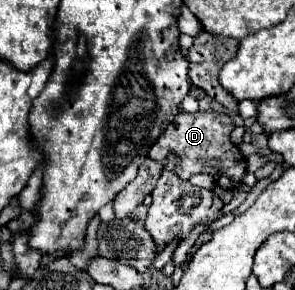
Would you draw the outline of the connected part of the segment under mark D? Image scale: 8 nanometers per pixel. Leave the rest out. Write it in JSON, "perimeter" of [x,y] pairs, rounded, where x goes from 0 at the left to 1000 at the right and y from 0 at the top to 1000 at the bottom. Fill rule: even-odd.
{"perimeter":[[[675,379],[654,393],[607,386],[593,414],[566,428],[559,455],[532,476],[532,490],[512,503],[505,545],[559,566],[566,524],[593,517],[614,545],[614,566],[600,586],[620,621],[641,621],[668,593],[695,593],[695,600],[715,600],[729,628],[749,634],[756,648],[797,648],[824,621],[837,572],[810,510],[776,483],[776,462],[790,441],[797,441],[797,421],[776,393],[742,393],[722,379]]]}

